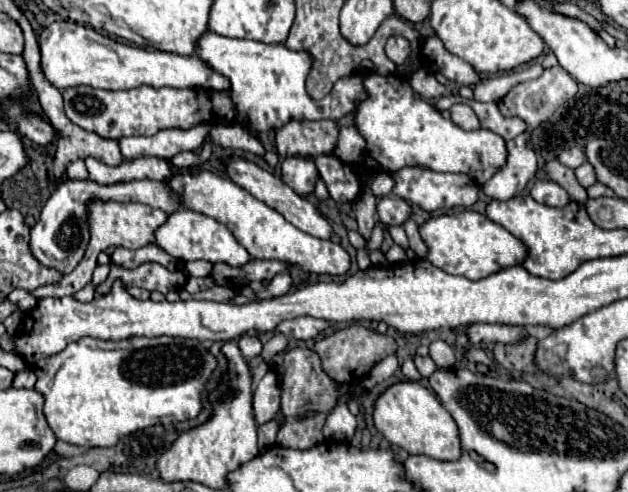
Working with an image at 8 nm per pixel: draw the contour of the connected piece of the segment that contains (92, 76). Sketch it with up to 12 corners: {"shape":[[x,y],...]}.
{"shape":[[56,20],[40,66],[58,88],[228,90],[196,56]]}

